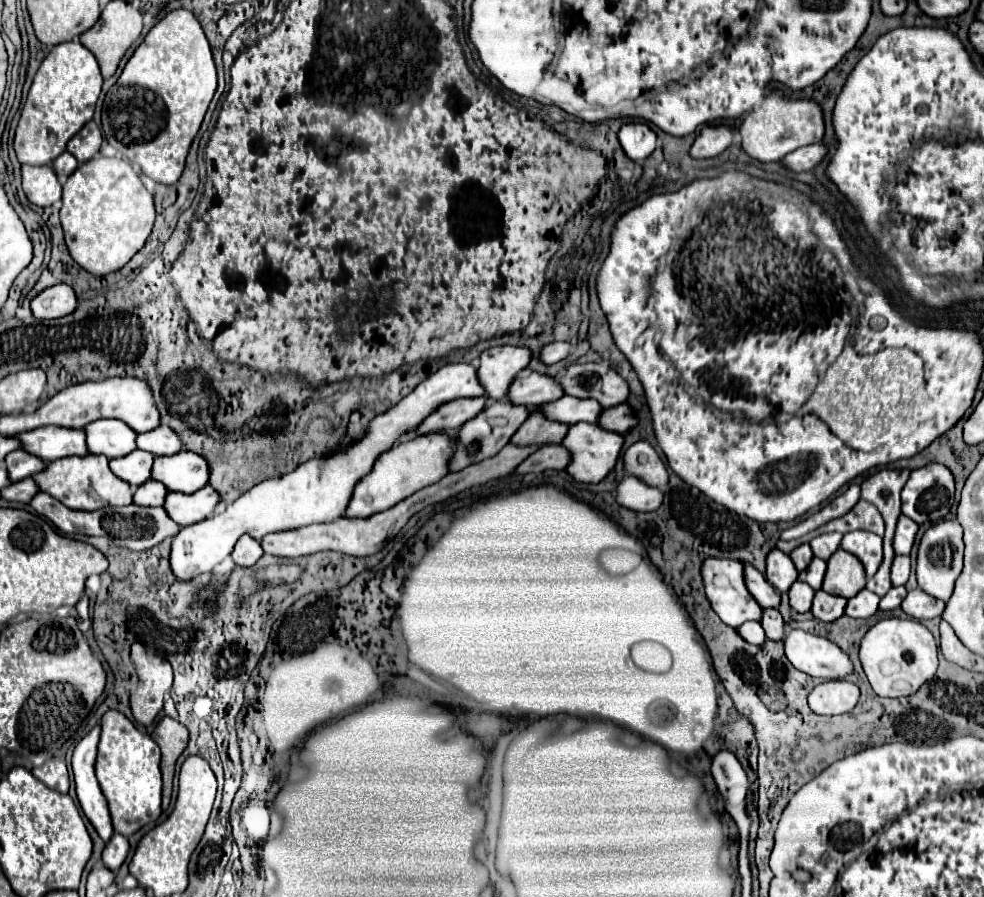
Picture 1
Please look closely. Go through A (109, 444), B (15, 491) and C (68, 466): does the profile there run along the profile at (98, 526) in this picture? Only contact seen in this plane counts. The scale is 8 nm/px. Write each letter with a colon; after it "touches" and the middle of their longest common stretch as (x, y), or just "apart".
A: apart
B: touches (33, 497)
C: touches (82, 510)

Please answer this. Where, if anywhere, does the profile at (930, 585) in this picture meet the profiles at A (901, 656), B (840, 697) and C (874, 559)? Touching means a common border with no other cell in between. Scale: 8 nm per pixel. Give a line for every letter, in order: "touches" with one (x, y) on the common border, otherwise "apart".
A: apart
B: apart
C: apart

